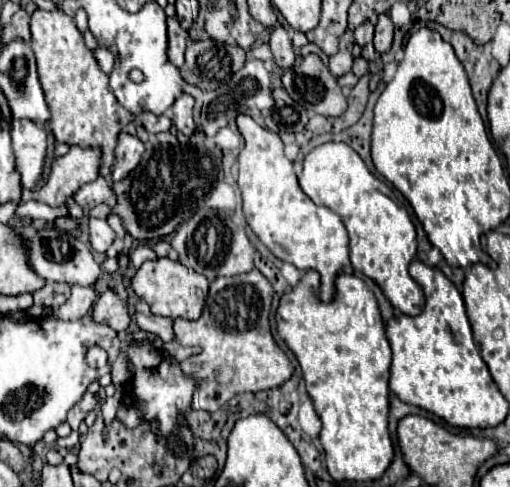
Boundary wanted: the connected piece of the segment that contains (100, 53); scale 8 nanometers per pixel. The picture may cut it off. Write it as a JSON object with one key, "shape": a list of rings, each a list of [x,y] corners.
{"shape":[[[96,48],[96,50],[94,50],[94,58],[98,60],[100,68],[102,68],[106,74],[110,74],[110,72],[112,72],[112,66],[114,66],[114,56],[112,56],[106,48]]]}

